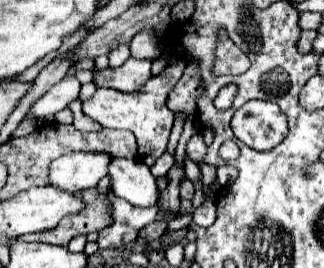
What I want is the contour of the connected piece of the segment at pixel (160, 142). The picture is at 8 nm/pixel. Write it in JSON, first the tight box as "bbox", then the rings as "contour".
{"bbox":[82,57,186,167],"contour":[[[178,57],[158,77],[148,79],[148,83],[144,83],[144,87],[140,87],[140,91],[136,91],[136,93],[122,93],[122,91],[114,91],[114,89],[96,89],[96,93],[82,103],[82,111],[92,121],[100,123],[102,127],[132,131],[138,141],[138,155],[140,155],[142,163],[152,167],[154,161],[166,151],[168,135],[170,135],[172,123],[174,123],[174,115],[166,107],[166,99],[168,99],[168,93],[178,83],[184,67],[186,67],[186,61],[182,57]]]}

